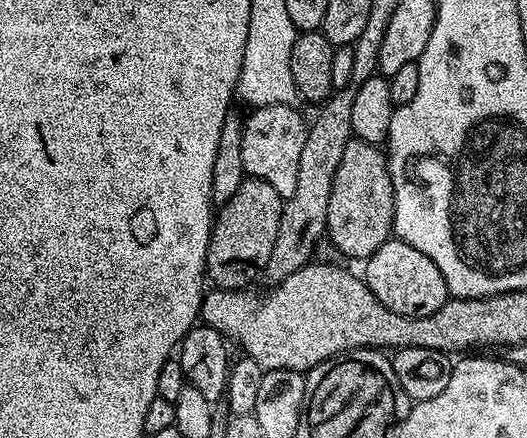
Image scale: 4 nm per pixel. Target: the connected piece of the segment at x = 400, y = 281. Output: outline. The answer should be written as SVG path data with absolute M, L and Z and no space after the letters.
M385 241L383 247L372 253L364 265L363 280L367 288L373 292L375 299L379 299L379 303L383 303L383 307L399 315L426 317L439 311L439 307L450 300L449 288L439 267L435 267L435 263L431 263L423 251L415 251L415 247L405 241Z

